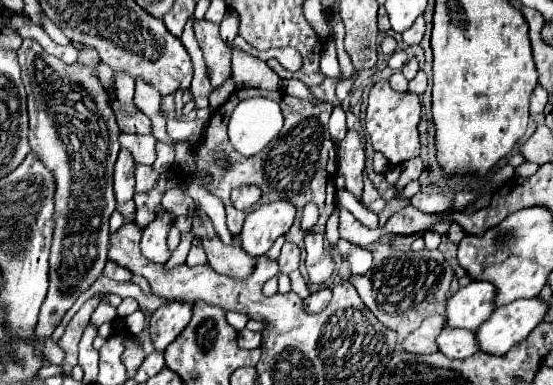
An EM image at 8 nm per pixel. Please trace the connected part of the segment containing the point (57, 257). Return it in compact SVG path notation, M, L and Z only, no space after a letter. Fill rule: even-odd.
M34 39L22 41L18 61L28 93L30 153L40 157L56 181L50 287L35 329L38 337L50 337L64 313L102 275L108 261L108 219L116 209L112 169L120 151L120 127L102 85L88 67L62 63L54 55L48 55Z

